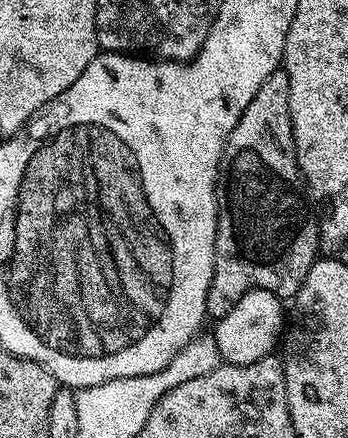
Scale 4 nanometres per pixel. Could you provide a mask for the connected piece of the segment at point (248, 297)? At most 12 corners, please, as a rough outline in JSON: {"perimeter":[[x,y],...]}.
{"perimeter":[[269,290],[247,291],[211,336],[224,363],[274,353],[284,303]]}

